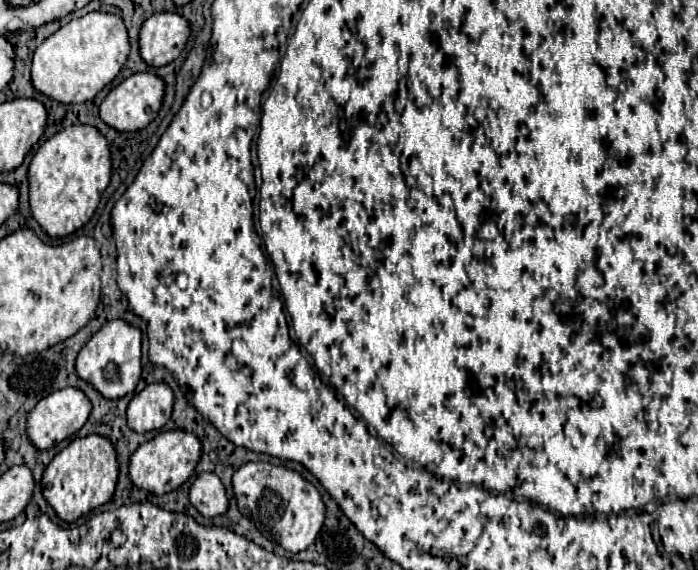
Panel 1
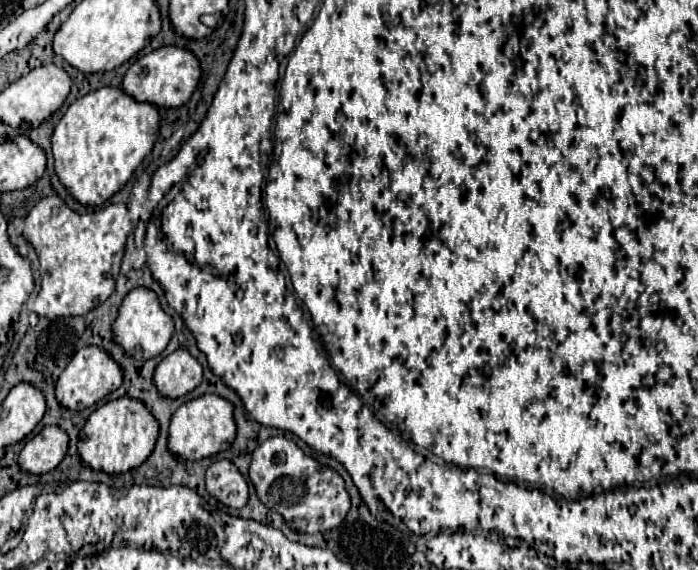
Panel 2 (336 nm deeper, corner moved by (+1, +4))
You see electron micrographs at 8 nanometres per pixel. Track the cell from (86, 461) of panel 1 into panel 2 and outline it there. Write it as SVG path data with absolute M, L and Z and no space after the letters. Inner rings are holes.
M119 398L119 400L111 400L103 406L99 406L85 422L83 430L79 432L79 440L77 440L77 454L83 462L83 466L91 466L91 470L101 470L105 474L125 474L137 466L141 466L149 454L153 452L155 440L159 434L159 424L157 420L149 414L149 410L145 408L145 404L137 402L137 400L129 400L129 398Z

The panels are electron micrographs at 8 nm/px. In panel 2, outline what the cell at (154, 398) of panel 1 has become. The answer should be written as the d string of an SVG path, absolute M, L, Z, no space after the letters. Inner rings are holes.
M175 350L165 356L153 374L153 382L163 398L185 396L201 384L201 378L203 368L187 350Z

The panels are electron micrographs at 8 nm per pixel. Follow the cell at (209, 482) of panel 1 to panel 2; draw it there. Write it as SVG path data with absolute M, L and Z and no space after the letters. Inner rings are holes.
M217 460L205 474L207 492L229 508L243 508L249 498L249 488L241 472L229 460Z

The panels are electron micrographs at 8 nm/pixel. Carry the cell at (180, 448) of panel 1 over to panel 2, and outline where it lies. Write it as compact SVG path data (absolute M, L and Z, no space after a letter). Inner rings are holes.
M205 394L183 404L171 418L167 448L171 454L183 460L201 460L205 456L215 456L221 450L227 450L235 440L235 422L233 406L215 394Z

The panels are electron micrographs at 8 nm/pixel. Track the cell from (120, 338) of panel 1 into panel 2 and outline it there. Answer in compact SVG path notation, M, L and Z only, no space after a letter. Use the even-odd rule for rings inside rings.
M135 288L125 296L117 320L113 322L113 342L119 344L127 356L139 360L149 360L159 356L167 348L171 334L173 334L173 320L169 314L161 310L159 300L151 290Z

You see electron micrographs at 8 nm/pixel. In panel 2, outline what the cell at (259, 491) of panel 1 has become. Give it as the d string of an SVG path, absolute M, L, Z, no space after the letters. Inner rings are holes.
M285 436L269 438L253 452L249 478L255 486L257 498L267 508L279 512L285 522L299 532L331 530L343 522L351 506L343 478L335 470L319 468L311 456L305 456L303 450Z

